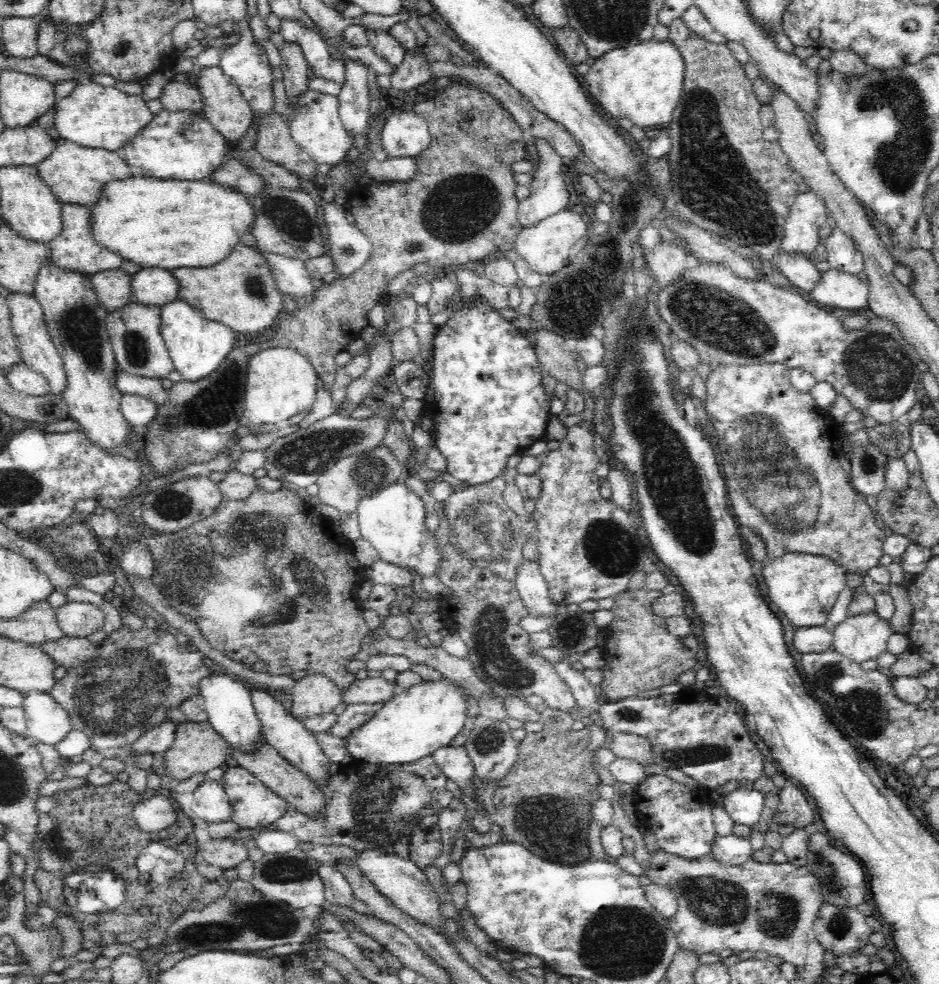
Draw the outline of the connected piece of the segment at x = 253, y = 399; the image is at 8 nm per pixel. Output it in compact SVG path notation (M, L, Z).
M290 348L264 349L257 353L254 352L252 360L247 363L244 372L245 390L244 390L244 410L243 416L248 418L251 423L256 424L276 424L296 416L299 412L308 412L316 400L316 388L318 388L319 374L314 365L302 356L302 354Z

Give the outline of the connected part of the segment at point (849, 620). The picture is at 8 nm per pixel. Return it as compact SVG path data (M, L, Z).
M877 611L848 616L833 630L834 649L854 664L876 660L887 649L890 628Z

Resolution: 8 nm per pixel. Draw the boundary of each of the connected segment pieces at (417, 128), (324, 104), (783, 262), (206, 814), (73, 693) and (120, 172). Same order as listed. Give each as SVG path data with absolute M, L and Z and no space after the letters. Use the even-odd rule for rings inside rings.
M406 108L387 117L379 132L379 139L388 152L388 158L415 158L429 147L429 127L418 113Z
M308 90L300 100L296 102L296 110L293 118L288 122L294 142L302 150L308 152L310 157L318 164L337 165L348 154L348 150L354 144L354 137L350 131L342 126L342 119L338 112L338 97L315 90Z
M781 252L778 262L773 265L794 285L794 290L802 288L809 293L821 280L820 270L805 254Z
M206 777L193 792L195 806L194 816L206 822L227 822L232 814L230 799L224 790L222 780Z
M146 625L132 631L123 627L108 635L107 639L98 644L97 658L67 669L66 676L57 680L50 694L68 712L73 729L83 731L90 738L90 747L97 748L104 759L114 758L124 763L129 776L128 786L136 793L142 793L147 786L147 771L137 764L139 755L132 749L134 742L150 730L164 725L166 710L170 706L180 706L180 702L184 702L186 698L200 696L203 680L213 675L204 664L206 658L199 650L165 628Z
M56 140L54 150L47 155L46 160L39 162L38 176L43 184L46 184L50 192L63 205L80 205L90 208L100 196L102 186L115 179L130 178L133 176L126 161L118 154L118 151L106 149L84 149L73 142Z

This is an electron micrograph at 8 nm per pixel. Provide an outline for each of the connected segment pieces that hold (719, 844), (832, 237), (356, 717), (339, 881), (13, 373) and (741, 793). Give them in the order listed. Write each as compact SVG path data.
M731 835L717 836L711 843L710 855L720 864L740 866L743 862L753 858L753 852L749 838Z
M837 227L826 232L824 244L828 252L826 261L830 269L852 275L857 275L864 270L863 254L858 251L856 243Z
M382 702L348 705L346 710L338 716L336 725L332 726L327 734L344 739L355 728L362 727L368 719L372 719L383 707L384 703Z
M323 863L318 864L318 873L324 881L326 905L352 908L352 890L345 876L334 865Z
M24 361L6 370L6 378L12 389L32 396L44 396L51 392L46 377L32 370Z
M753 786L734 788L725 797L727 816L735 824L756 827L765 803L765 794Z

